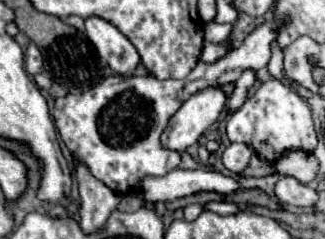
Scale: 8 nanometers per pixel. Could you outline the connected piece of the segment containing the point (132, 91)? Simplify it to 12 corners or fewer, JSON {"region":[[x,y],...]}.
{"region":[[273,19],[185,79],[113,75],[53,109],[113,191],[161,175],[161,117],[267,67]]}

